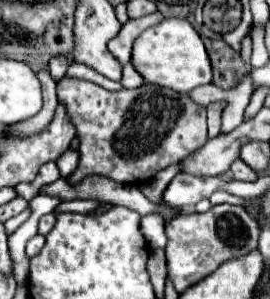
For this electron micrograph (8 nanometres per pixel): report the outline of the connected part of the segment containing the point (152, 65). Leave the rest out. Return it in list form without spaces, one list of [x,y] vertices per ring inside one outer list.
[[[164,19],[162,23],[146,29],[134,41],[132,65],[144,77],[146,83],[168,87],[176,93],[188,93],[212,81],[212,67],[204,43],[186,19]]]

